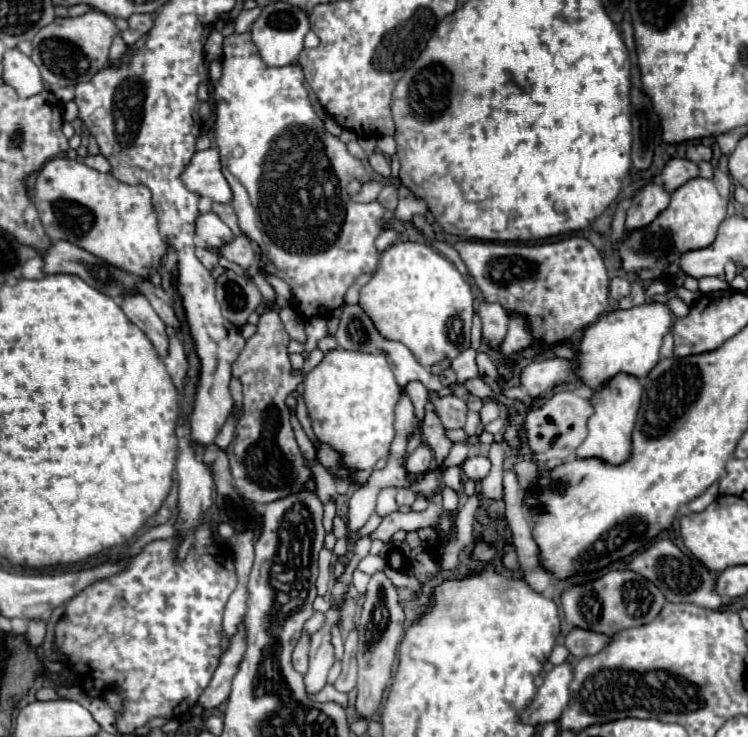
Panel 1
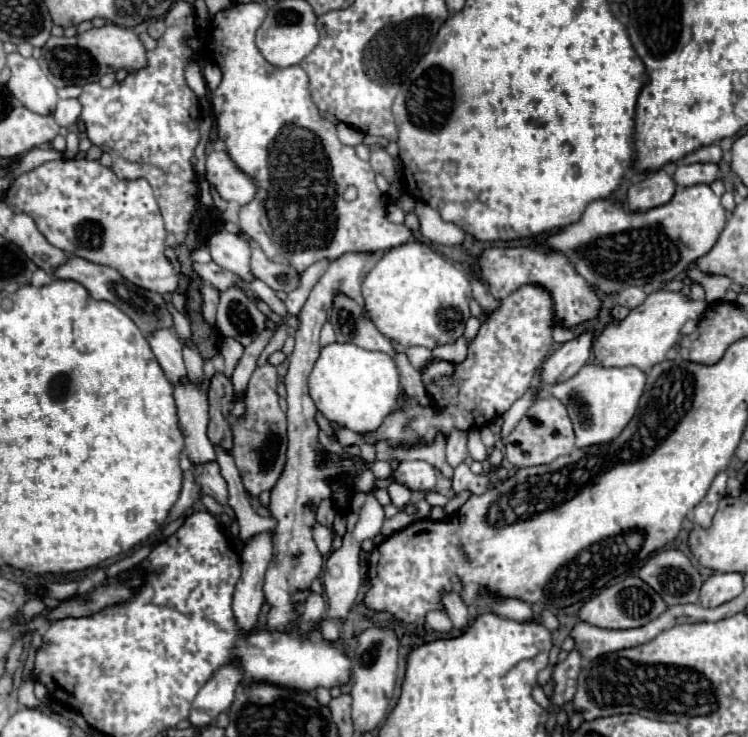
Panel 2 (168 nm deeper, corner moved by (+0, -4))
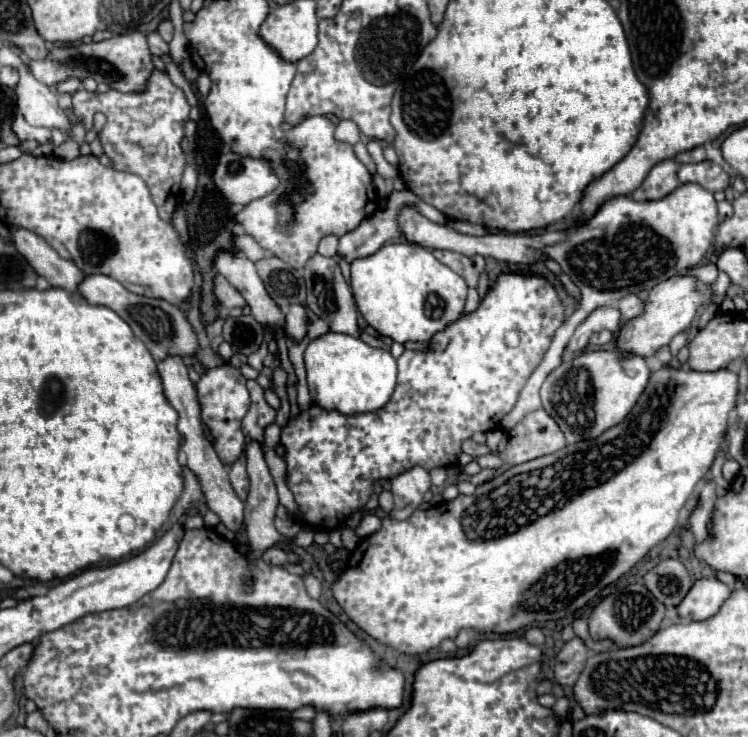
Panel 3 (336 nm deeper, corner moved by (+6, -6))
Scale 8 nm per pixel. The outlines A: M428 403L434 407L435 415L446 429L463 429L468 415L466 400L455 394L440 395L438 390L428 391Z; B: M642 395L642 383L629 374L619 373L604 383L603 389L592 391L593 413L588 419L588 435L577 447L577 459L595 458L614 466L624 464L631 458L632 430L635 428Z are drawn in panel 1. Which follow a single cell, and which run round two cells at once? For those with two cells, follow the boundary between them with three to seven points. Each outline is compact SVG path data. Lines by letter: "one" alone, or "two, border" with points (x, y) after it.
A: one
B: one

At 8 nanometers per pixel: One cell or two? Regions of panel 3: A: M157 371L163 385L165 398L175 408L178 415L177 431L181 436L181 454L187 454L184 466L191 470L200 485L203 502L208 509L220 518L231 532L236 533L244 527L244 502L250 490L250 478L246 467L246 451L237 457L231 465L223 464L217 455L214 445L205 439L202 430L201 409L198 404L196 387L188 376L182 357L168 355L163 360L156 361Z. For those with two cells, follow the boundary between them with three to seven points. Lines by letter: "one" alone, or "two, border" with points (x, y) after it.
A: two, border (228, 465), (230, 485), (243, 503)

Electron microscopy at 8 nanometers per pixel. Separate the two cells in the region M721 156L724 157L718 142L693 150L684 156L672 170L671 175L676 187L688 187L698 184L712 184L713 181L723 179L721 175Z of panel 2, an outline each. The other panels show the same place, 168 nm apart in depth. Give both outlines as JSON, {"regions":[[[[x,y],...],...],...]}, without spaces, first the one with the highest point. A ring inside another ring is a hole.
{"regions":[[[[718,142],[710,144],[709,146],[703,146],[693,150],[687,156],[684,156],[680,163],[693,164],[693,163],[714,163],[721,164],[721,156],[724,157],[722,149],[718,145]]],[[[678,162],[674,166],[677,170],[675,172],[672,170],[671,175],[677,188],[703,183],[710,185],[713,181],[724,178],[719,170],[721,167],[721,164],[714,163],[683,164]]]]}

